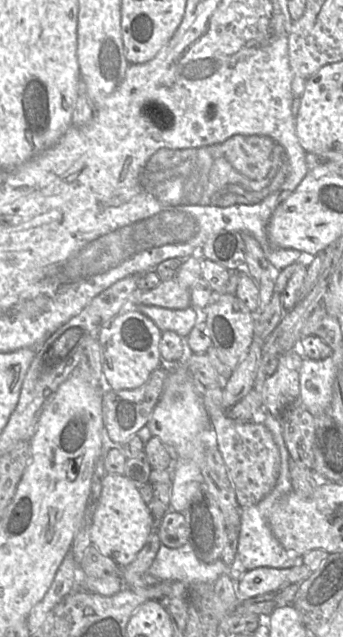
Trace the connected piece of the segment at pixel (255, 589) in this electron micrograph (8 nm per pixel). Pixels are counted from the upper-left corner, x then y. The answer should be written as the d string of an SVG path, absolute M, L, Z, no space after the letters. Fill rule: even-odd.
M302 563L285 568L259 567L246 571L236 582L236 589L241 599L250 599L267 593L275 593L289 584L299 584L306 579L310 570Z

